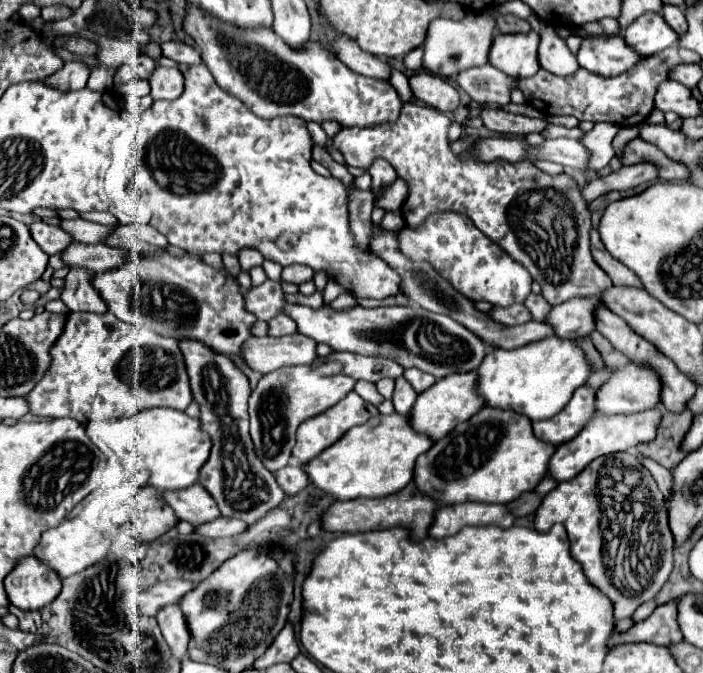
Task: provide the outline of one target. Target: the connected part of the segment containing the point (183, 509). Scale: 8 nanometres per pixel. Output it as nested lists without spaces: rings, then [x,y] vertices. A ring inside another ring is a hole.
[[[197,482],[185,490],[179,490],[179,492],[167,490],[167,492],[163,492],[163,498],[175,510],[179,520],[187,520],[195,528],[199,524],[207,524],[221,516],[219,506],[215,504],[213,496]]]

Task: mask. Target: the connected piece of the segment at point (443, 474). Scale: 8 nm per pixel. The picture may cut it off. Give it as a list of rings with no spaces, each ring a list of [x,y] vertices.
[[[487,406],[417,458],[413,482],[421,494],[427,494],[439,506],[461,502],[507,504],[531,492],[545,478],[553,448],[553,444],[533,436],[527,416]]]

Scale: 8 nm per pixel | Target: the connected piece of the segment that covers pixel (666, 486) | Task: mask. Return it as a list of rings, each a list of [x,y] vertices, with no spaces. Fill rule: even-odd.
[[[641,456],[641,464],[651,472],[651,476],[655,478],[659,490],[661,490],[665,496],[669,496],[669,494],[671,494],[671,486],[673,486],[673,484],[671,484],[671,472],[669,472],[667,468],[663,468],[659,462],[655,462],[655,460],[647,458],[647,456]]]

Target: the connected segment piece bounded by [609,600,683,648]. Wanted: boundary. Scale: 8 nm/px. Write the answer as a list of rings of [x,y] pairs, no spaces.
[[[669,600],[663,606],[657,606],[651,614],[651,618],[645,622],[633,624],[627,632],[615,634],[609,640],[609,648],[615,648],[615,644],[629,644],[629,642],[653,642],[659,646],[671,646],[675,642],[683,640],[683,634],[679,632],[679,622],[677,622],[677,600]]]

